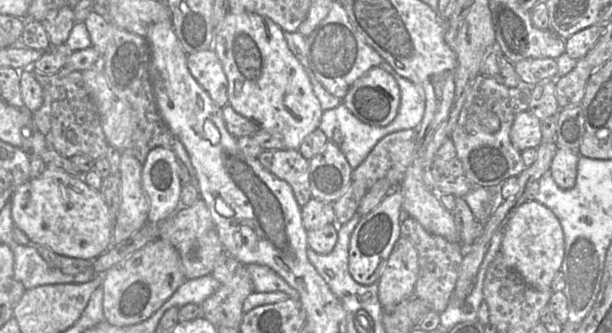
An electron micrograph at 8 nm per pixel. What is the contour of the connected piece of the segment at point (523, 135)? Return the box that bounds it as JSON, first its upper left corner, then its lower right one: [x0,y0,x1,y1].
[510,110,542,152]

